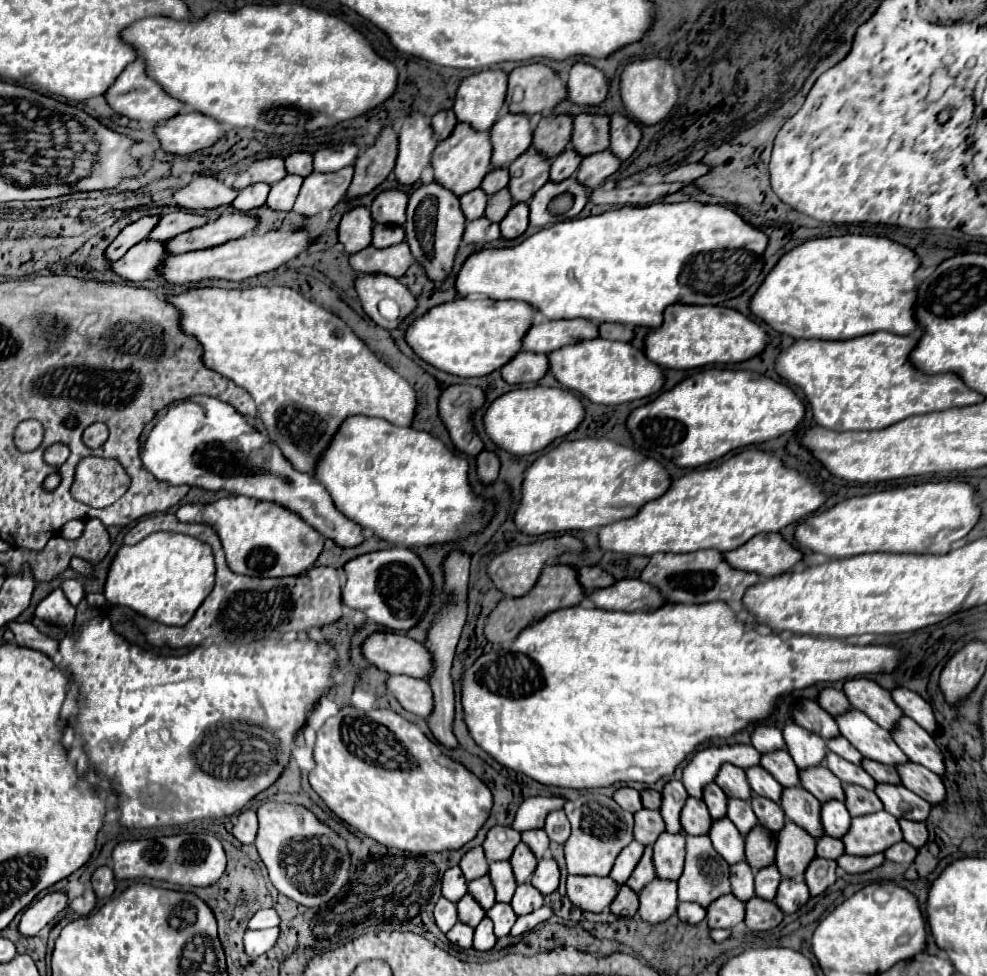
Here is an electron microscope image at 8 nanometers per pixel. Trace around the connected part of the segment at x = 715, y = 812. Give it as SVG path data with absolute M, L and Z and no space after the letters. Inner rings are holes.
M709 784L705 788L703 800L705 800L713 820L719 820L719 818L727 816L727 796L725 796L725 792L717 784Z

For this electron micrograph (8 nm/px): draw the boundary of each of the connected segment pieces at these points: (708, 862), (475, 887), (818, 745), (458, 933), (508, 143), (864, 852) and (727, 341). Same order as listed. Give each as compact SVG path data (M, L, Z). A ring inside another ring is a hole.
M687 836L687 860L683 876L679 878L679 900L681 902L695 902L707 908L717 898L731 894L729 884L729 864L715 852L709 836Z
M481 876L479 880L469 882L469 894L479 902L483 910L489 910L495 904L495 890L489 876Z
M787 724L783 728L783 738L787 744L787 752L791 754L799 770L819 766L825 760L827 742L821 736L815 736L797 724Z
M457 922L449 932L447 932L447 938L461 946L461 948L471 948L473 946L473 928L467 928L467 924L461 924Z
M501 116L491 130L491 144L495 146L493 166L507 168L513 160L531 148L535 122L539 116Z
M875 812L871 816L853 818L851 832L843 836L845 852L851 856L871 856L885 852L893 844L903 840L899 822L889 812Z
M673 304L665 312L663 326L653 330L645 340L647 358L663 368L693 370L711 364L745 362L761 354L769 344L769 336L761 324L741 312L725 306L687 306Z

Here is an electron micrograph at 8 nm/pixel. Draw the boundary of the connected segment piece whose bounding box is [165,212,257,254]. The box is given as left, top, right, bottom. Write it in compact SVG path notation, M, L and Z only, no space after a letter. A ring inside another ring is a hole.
M243 212L225 214L211 224L193 228L191 232L183 232L183 234L167 240L165 250L167 250L167 254L183 254L183 252L193 252L193 250L213 248L213 246L225 244L229 240L241 238L241 234L251 232L255 226L257 226L257 218L253 218L249 214L243 214Z

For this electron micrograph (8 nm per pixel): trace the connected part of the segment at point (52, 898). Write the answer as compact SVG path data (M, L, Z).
M59 892L47 894L41 900L33 902L21 916L21 922L17 926L19 934L23 934L27 938L37 936L39 930L45 924L49 924L55 918L55 914L59 914L65 906L67 906L67 894L59 894Z

